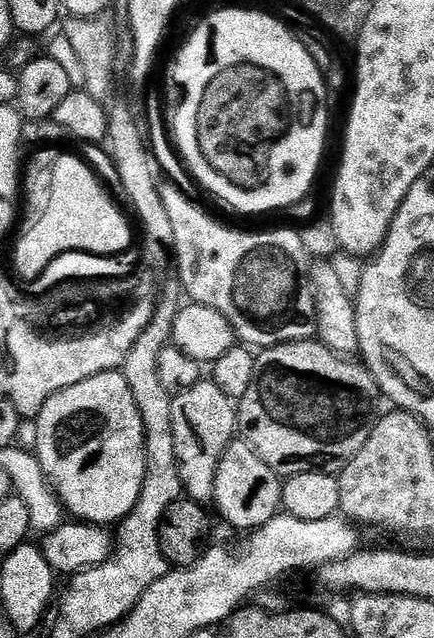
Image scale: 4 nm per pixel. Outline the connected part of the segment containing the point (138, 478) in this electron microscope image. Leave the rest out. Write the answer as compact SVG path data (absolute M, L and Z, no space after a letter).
M109 370L56 392L44 403L33 426L33 453L37 455L47 482L61 499L67 515L75 514L79 523L106 528L109 522L119 523L134 510L144 481L145 431L142 417L134 407L130 386L119 371Z

